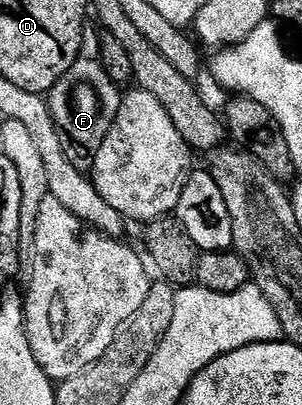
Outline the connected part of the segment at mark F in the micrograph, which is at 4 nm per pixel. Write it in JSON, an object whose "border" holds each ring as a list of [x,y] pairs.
{"border":[[[79,59],[76,64],[54,84],[48,94],[50,114],[58,128],[60,143],[64,143],[64,155],[72,167],[89,171],[94,165],[94,156],[100,151],[116,115],[120,111],[123,94],[105,93],[102,85],[111,84],[110,76],[102,70],[101,60]]]}

